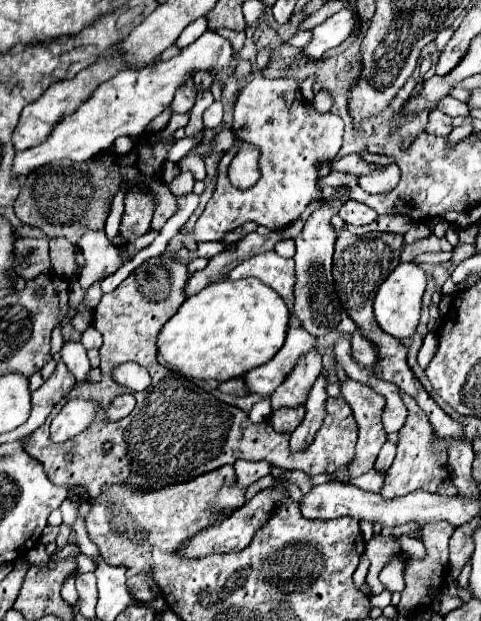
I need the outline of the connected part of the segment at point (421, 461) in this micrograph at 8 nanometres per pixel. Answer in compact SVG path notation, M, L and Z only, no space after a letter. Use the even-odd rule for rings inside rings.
M399 392L399 394L409 410L409 416L407 416L405 426L399 430L397 456L395 456L395 462L389 468L389 472L385 472L385 486L381 490L381 495L385 499L393 499L407 495L417 488L423 488L427 492L435 492L439 495L458 495L458 490L453 486L453 482L447 482L449 474L445 468L445 452L443 452L443 460L441 460L441 456L431 448L431 442L435 440L435 432L427 420L427 414L423 414L423 410L417 406L417 402L409 394L405 394L405 392Z

